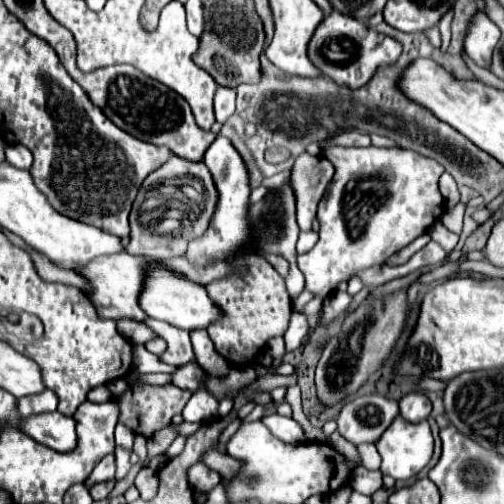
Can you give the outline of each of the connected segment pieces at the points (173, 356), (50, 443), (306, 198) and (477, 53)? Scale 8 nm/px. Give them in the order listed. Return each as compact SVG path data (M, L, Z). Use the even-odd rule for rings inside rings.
M147 319L145 321L159 337L165 337L167 339L167 351L159 355L159 359L163 363L169 363L169 365L185 365L189 361L195 359L195 353L193 353L193 345L191 345L191 339L189 339L189 333L183 331L183 329L175 329L173 325L167 325L163 321L155 321L155 319Z
M59 411L27 417L27 435L59 453L69 453L77 445L73 417L67 417Z
M303 153L295 159L293 173L291 173L291 185L295 185L295 197L297 197L297 223L301 231L311 231L317 205L331 183L335 173L335 167L329 159L323 155L309 155Z
M483 13L473 17L473 25L465 37L465 51L467 55L483 69L489 69L493 49L499 41L499 27Z

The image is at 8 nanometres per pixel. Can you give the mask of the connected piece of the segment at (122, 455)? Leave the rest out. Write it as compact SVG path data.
M117 447L115 449L115 461L117 461L117 475L115 475L115 479L119 481L119 479L123 479L127 473L129 473L129 469L133 467L131 465L131 449L123 449L123 447Z

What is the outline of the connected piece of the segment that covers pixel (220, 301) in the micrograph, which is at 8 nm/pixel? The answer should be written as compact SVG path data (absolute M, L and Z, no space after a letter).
M249 257L247 261L239 263L245 263L249 267L247 275L225 277L205 287L209 297L217 305L223 305L223 313L227 313L223 321L215 321L215 325L207 329L209 337L215 343L215 349L235 367L259 355L271 337L281 337L287 331L293 313L293 303L285 289L285 281L267 259Z

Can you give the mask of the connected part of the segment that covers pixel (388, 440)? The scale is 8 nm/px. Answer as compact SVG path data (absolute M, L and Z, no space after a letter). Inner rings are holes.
M399 415L391 427L381 435L381 439L375 443L383 463L381 463L381 473L383 475L391 475L393 479L411 479L415 477L433 457L433 435L429 429L427 421L421 421L419 425L411 425L407 421L403 421L403 417Z

